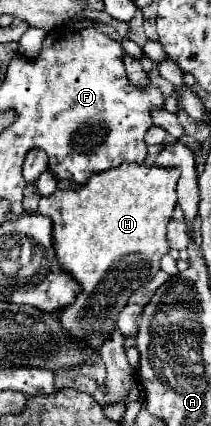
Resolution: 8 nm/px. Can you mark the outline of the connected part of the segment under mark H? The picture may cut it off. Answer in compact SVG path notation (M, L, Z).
M125 163L105 173L95 173L85 185L73 189L57 189L53 195L39 199L39 213L53 219L53 239L59 263L79 281L83 291L79 293L75 305L59 311L59 321L75 337L83 337L91 347L101 347L109 337L119 313L127 305L131 291L151 281L161 269L161 257L169 251L167 225L171 221L173 209L177 205L177 181L179 169L159 167L159 165L133 165Z

